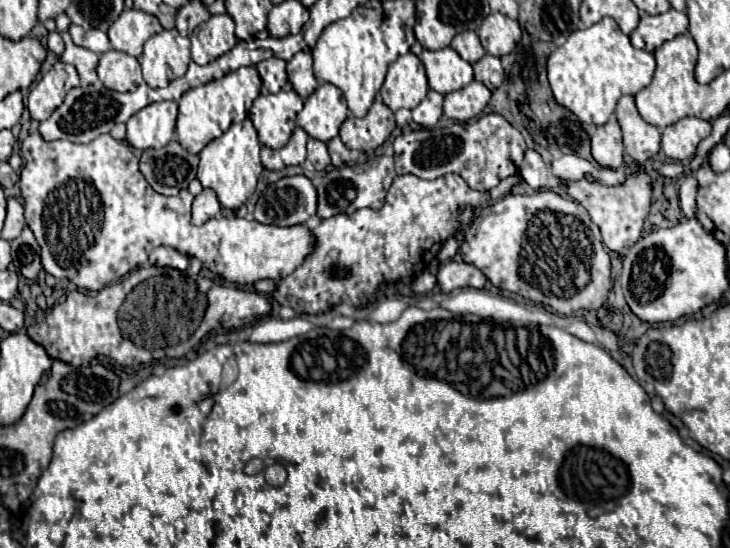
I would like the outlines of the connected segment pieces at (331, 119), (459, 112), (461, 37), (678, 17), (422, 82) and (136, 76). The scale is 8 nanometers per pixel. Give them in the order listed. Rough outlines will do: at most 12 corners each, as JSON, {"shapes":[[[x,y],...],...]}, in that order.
{"shapes":[[[320,85],[296,123],[314,139],[330,141],[348,117],[342,91]],[[468,83],[444,97],[444,115],[468,121],[484,111],[490,89]],[[462,31],[450,47],[468,63],[486,55],[476,31]],[[676,9],[642,15],[630,39],[656,51],[688,33],[688,15]],[[422,61],[388,67],[380,95],[392,111],[416,107],[428,89]],[[106,51],[100,81],[112,91],[134,91],[142,83],[136,57]]]}

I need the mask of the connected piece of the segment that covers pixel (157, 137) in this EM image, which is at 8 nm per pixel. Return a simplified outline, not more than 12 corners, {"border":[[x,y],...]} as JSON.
{"border":[[176,101],[150,103],[126,123],[136,149],[166,147],[178,119]]}

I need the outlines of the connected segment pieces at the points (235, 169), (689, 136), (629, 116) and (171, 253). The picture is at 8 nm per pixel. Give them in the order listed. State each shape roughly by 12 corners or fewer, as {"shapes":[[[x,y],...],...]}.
{"shapes":[[[252,121],[200,151],[198,179],[238,209],[264,169]],[[684,117],[662,129],[670,159],[690,163],[712,123]],[[634,97],[618,101],[626,153],[646,163],[660,151],[660,129],[636,111]],[[156,247],[150,263],[186,271],[188,255],[172,247]]]}

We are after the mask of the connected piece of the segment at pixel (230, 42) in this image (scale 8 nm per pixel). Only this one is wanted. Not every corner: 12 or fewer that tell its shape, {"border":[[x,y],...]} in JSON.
{"border":[[212,15],[192,35],[192,59],[206,65],[238,39],[230,15]]}

